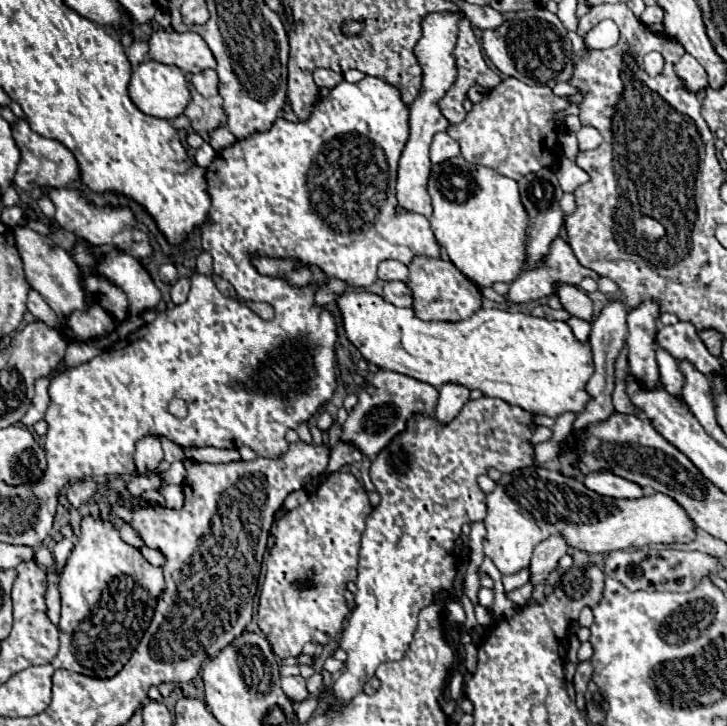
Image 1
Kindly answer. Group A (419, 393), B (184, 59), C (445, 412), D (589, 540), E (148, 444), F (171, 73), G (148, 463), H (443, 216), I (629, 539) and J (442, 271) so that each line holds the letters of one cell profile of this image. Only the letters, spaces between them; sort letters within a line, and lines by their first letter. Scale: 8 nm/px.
A
B
C
D I
E G
F
H
J

